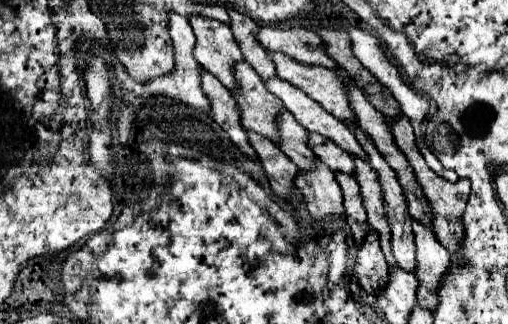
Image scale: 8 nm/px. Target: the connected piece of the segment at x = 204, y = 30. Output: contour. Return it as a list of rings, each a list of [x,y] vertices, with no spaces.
[[[191,16],[189,20],[197,36],[197,46],[193,50],[195,58],[225,88],[237,90],[239,86],[235,80],[235,64],[245,58],[231,28],[227,24],[219,24],[217,20],[207,20],[201,16]]]

